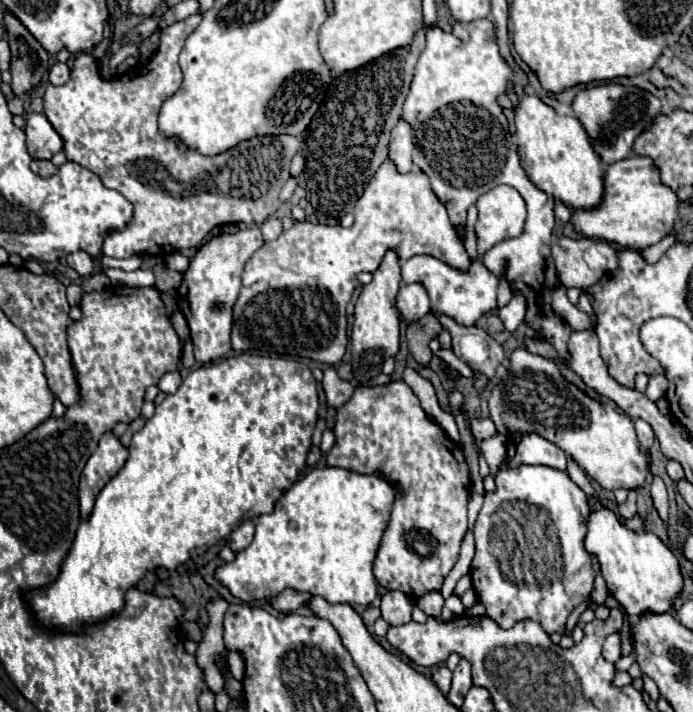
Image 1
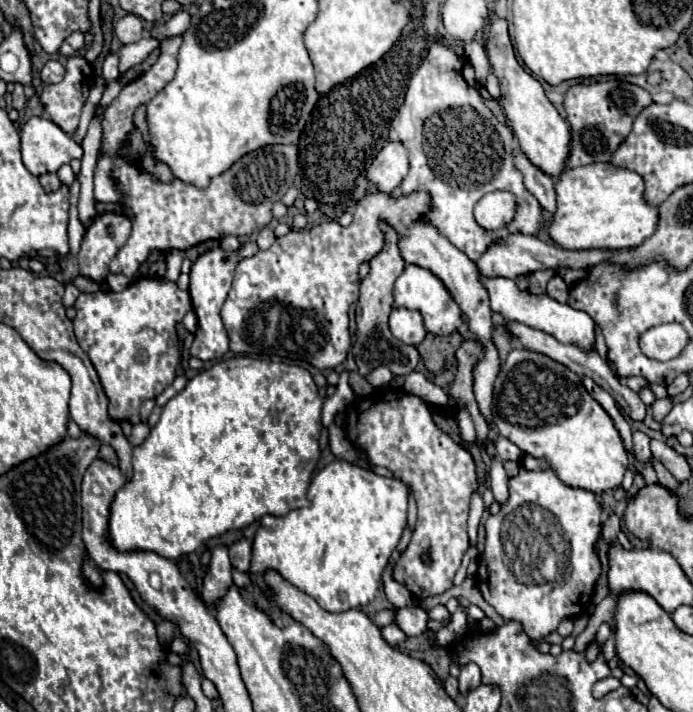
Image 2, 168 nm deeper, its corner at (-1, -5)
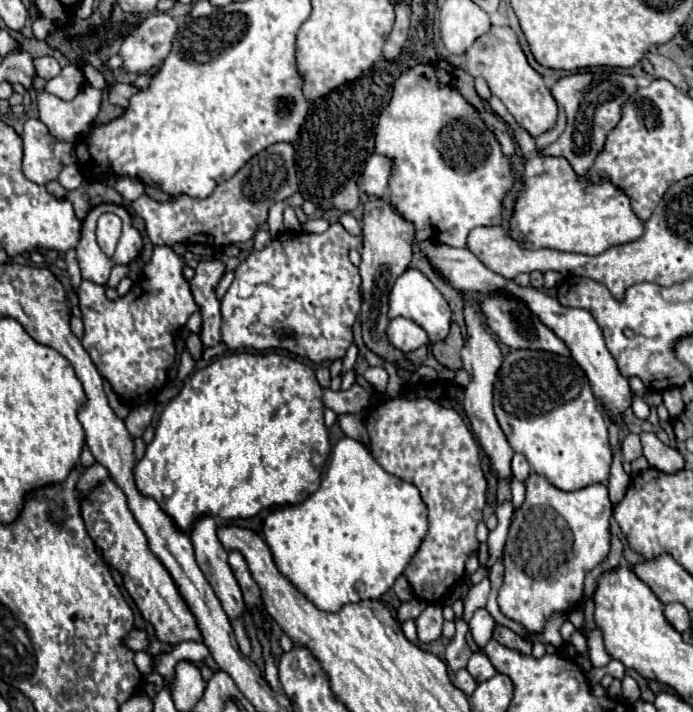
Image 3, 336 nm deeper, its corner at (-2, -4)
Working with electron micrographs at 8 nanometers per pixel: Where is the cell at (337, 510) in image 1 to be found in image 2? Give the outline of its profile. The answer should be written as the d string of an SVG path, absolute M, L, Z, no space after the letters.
M334 460L312 478L308 502L306 508L290 510L286 516L268 514L260 520L250 578L270 568L278 570L328 612L350 610L352 600L356 608L370 604L408 524L408 486L398 478L384 478L358 464Z

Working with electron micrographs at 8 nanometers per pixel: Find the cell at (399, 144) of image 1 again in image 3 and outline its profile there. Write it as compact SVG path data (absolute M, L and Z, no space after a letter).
M373 153L365 165L361 179L357 181L359 189L367 195L383 197L387 193L391 169L393 169L393 161L389 161L389 157L381 157L379 153Z

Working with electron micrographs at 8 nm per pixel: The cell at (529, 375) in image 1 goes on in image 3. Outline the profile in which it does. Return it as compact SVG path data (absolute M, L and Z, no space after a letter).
M531 349L509 351L495 381L495 415L513 451L523 453L531 469L545 475L555 487L563 491L577 491L593 483L607 483L613 463L607 421L593 397L583 369L575 363L575 359Z

